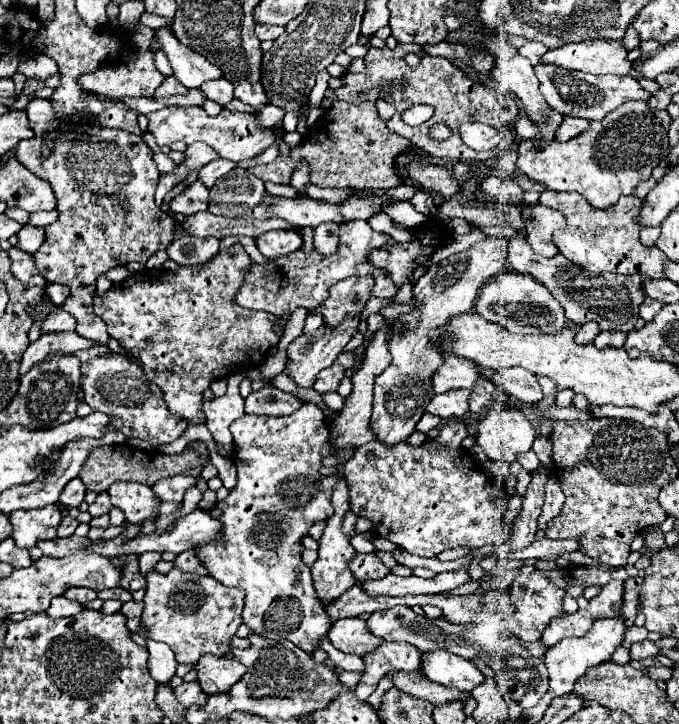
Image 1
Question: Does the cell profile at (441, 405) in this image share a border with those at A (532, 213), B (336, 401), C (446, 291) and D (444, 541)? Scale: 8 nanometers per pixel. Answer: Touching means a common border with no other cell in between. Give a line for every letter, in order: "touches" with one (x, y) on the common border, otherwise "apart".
A: apart
B: apart
C: touches (429, 402)
D: touches (452, 418)

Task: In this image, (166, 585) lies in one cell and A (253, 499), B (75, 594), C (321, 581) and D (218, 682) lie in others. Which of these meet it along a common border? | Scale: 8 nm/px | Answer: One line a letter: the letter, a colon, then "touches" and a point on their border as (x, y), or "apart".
A: touches (235, 587)
B: apart
C: apart
D: touches (208, 653)

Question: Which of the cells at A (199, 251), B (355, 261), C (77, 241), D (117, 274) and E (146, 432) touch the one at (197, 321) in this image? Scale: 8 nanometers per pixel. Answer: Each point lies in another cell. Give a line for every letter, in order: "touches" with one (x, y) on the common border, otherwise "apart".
A: touches (199, 264)
B: touches (246, 307)
C: touches (98, 315)
D: touches (123, 280)
E: touches (163, 396)

